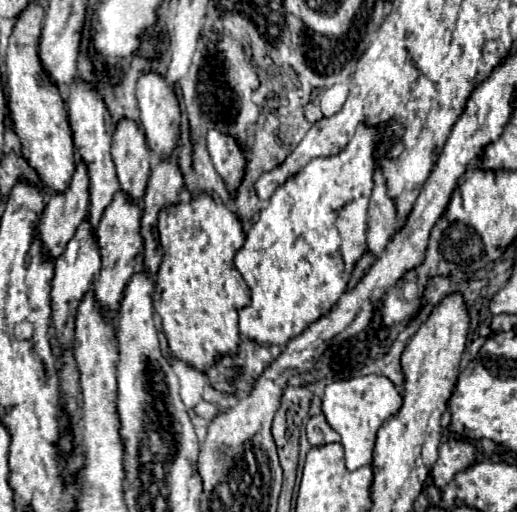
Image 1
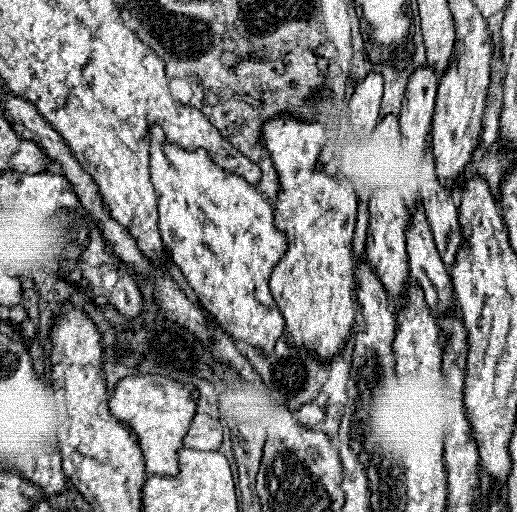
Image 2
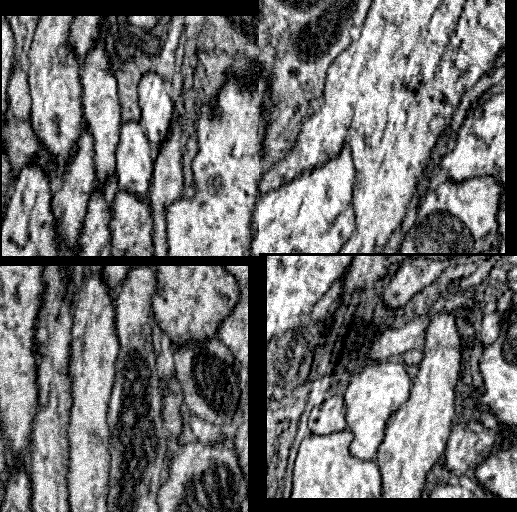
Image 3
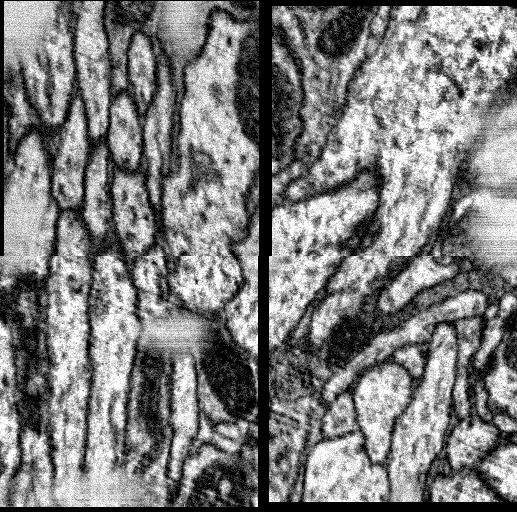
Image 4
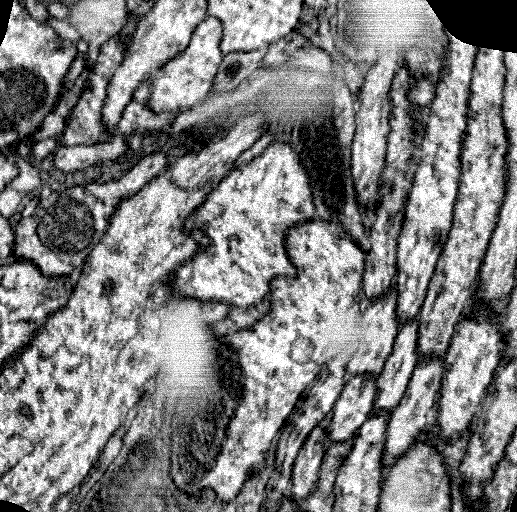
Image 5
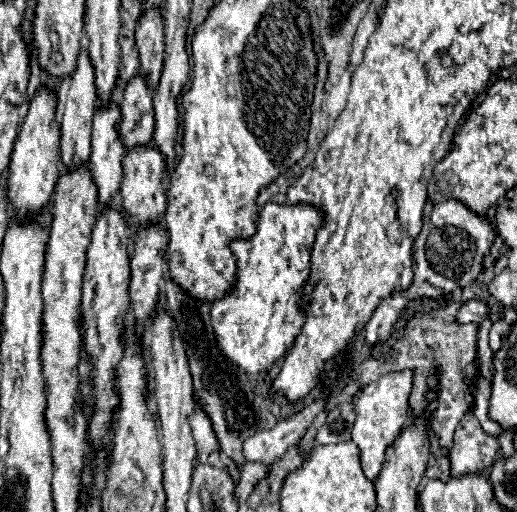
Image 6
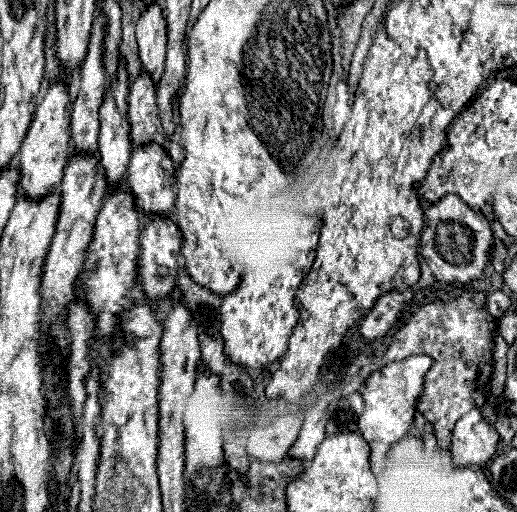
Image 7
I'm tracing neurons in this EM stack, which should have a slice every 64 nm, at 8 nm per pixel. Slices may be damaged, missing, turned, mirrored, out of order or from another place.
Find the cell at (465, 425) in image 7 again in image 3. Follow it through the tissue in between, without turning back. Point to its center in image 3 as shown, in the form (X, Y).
(470, 445)

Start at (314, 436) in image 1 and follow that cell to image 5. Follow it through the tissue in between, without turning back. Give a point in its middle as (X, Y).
(235, 66)

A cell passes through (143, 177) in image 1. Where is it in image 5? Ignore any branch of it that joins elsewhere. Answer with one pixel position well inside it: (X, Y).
(351, 408)

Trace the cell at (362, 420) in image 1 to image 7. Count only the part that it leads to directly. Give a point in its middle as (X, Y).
(391, 397)

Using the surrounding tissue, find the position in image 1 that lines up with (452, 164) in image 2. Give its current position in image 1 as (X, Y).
(50, 156)

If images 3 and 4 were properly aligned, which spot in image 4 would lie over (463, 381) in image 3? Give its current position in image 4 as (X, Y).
(462, 382)

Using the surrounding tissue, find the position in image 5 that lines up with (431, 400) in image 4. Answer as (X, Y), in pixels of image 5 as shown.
(138, 67)

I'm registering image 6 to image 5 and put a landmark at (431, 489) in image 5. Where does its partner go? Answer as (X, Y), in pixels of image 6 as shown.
(45, 55)

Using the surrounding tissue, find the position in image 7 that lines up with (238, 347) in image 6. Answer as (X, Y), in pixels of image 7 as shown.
(247, 342)

